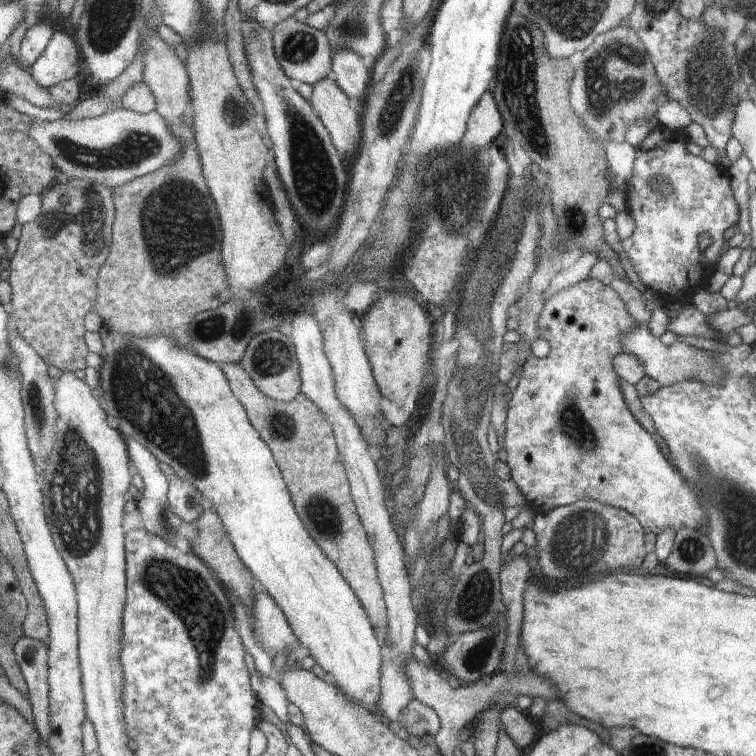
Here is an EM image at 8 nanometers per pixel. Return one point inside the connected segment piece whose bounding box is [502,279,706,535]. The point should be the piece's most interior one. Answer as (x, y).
(569, 436)

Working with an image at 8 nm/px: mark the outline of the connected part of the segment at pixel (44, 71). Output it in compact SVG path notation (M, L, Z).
M55 32L54 40L46 53L31 69L35 79L45 88L76 78L80 66L80 52L72 38L64 32Z

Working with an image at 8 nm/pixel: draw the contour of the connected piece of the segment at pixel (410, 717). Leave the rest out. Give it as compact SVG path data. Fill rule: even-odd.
M417 699L410 700L410 704L402 710L396 725L399 728L405 726L409 735L420 739L426 734L436 737L441 731L441 721L438 714Z

